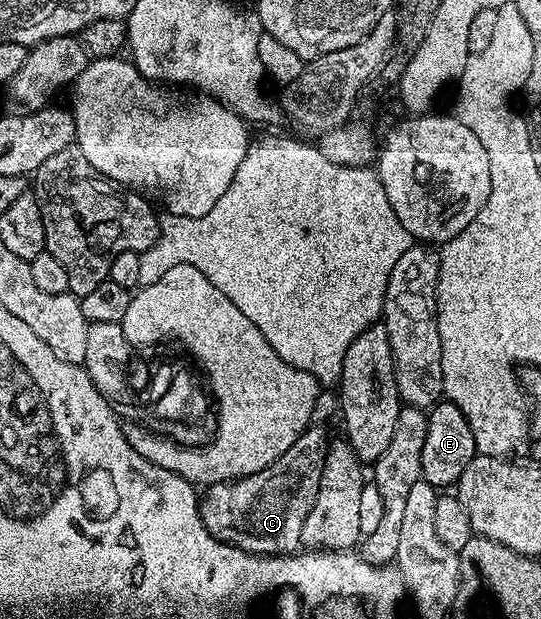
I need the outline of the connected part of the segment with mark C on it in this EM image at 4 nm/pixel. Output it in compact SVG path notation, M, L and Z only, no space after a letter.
M317 424L311 425L268 468L260 468L260 472L252 472L243 478L235 478L232 482L211 482L201 491L198 512L204 520L204 528L216 536L216 540L227 542L229 546L240 548L249 554L293 554L302 546L304 520L308 520L308 512L312 512L312 504L316 504L316 492L320 492L320 476L326 459L328 437Z

